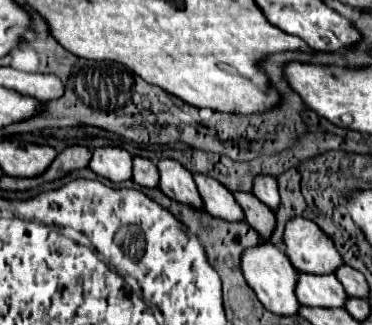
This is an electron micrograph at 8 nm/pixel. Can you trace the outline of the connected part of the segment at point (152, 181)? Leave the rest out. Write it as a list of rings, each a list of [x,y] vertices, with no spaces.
[[[133,158],[133,180],[145,188],[159,188],[159,170],[151,160]]]

